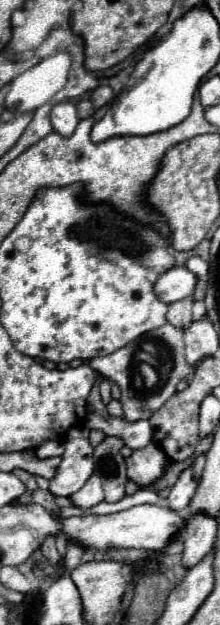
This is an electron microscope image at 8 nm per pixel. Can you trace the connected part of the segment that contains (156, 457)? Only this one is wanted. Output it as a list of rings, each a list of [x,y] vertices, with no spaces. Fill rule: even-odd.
[[[149,443],[143,449],[133,451],[127,459],[127,479],[137,485],[137,489],[145,489],[157,483],[167,471],[167,455],[159,449],[157,443]]]

